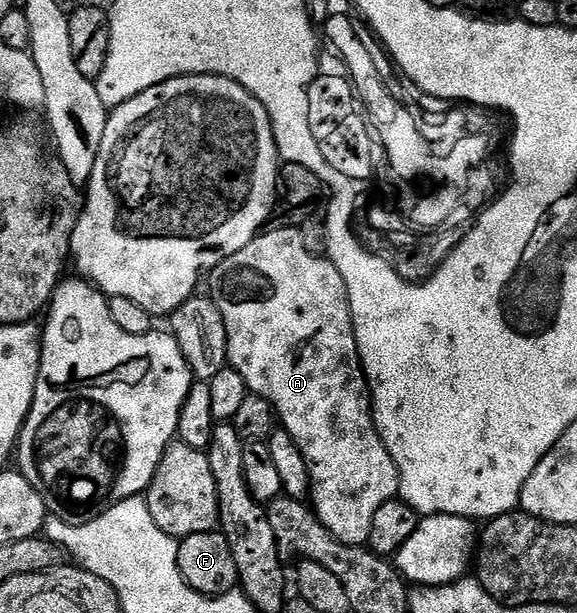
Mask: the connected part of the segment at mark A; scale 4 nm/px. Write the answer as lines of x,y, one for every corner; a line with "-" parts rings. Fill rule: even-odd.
269,228
253,238
251,244
247,244
247,248
239,248
239,252
235,252
235,256
227,256
227,260
223,260
213,270
208,271
207,282
208,278
210,290
208,293
219,308
219,312
223,312
223,324
227,328
228,365
235,372
239,372
239,376
243,376
243,380
249,385
252,393
269,399
280,425
291,436
291,440
295,440
295,444
299,444
299,452
303,452
303,460
307,460
313,513
321,521
323,528
327,528
327,532
331,532
333,538
352,546
366,545
371,536
371,523
375,512
382,504
387,504
392,498
400,495
401,481
399,472
395,468
395,460
391,460
391,452
387,452
373,419
373,396
369,393
369,381
365,379
365,369
359,356
353,317
347,296
347,284
343,284
343,276
339,276
335,264
330,262
328,257
307,252
307,244
303,244
300,233
296,229
272,230

